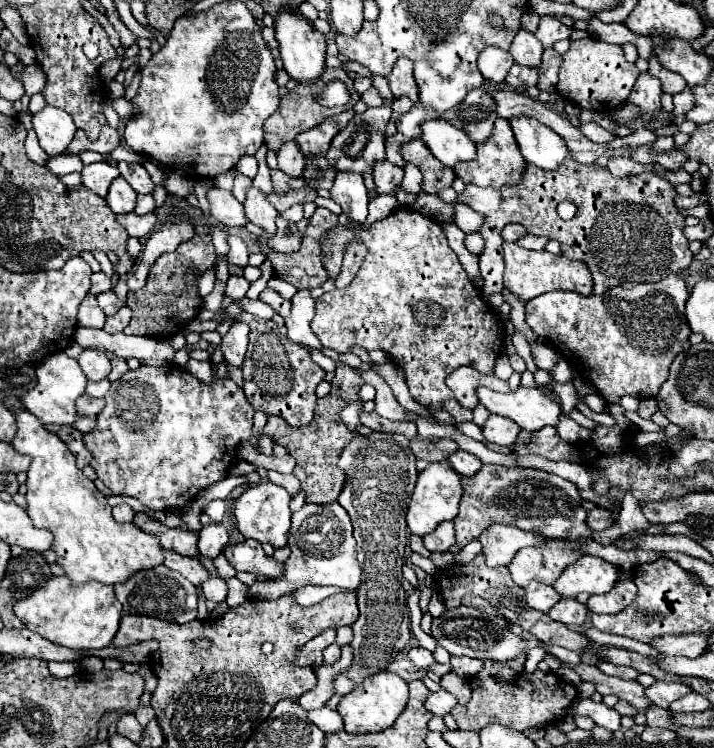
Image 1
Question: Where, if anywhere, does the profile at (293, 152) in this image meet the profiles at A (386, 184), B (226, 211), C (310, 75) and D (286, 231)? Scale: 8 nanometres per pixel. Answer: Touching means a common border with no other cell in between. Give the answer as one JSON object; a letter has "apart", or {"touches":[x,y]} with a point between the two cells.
{"A":"apart","B":"apart","C":"apart","D":"apart"}

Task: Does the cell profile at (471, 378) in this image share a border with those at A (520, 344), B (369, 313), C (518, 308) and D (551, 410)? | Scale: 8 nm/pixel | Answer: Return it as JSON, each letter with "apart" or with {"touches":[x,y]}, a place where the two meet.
{"A":"apart","B":{"touches":[452,392]},"C":"apart","D":{"touches":[487,387]}}

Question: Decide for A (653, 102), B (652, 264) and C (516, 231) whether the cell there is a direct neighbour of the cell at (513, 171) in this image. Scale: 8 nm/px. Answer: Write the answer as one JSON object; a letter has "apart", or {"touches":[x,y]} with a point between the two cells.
{"A":"apart","B":{"touches":[502,185]},"C":"apart"}

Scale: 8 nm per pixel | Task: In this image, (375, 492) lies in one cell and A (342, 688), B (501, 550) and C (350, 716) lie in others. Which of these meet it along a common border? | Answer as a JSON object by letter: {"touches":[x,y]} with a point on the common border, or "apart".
{"A":{"touches":[348,679]},"B":"apart","C":{"touches":[370,677]}}

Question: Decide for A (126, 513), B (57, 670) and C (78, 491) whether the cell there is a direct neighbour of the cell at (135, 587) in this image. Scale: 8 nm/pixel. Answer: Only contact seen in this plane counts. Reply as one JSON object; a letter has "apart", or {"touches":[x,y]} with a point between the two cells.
{"A":"apart","B":"apart","C":{"touches":[136,571]}}

